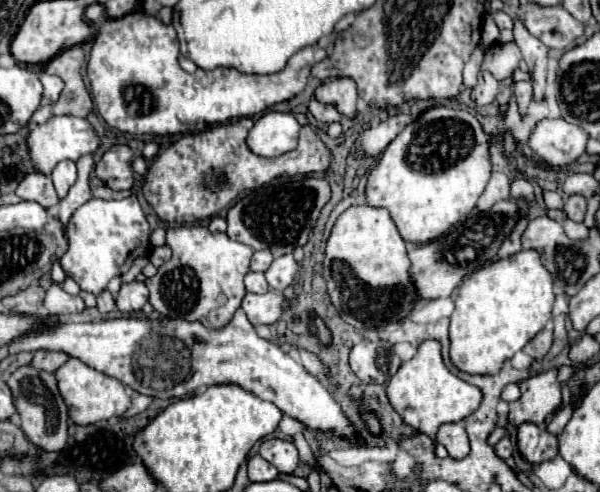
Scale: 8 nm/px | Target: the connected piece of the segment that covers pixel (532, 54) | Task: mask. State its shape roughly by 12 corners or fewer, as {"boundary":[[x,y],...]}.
{"boundary":[[519,18],[513,42],[531,66],[535,100],[547,86],[547,46]]}

